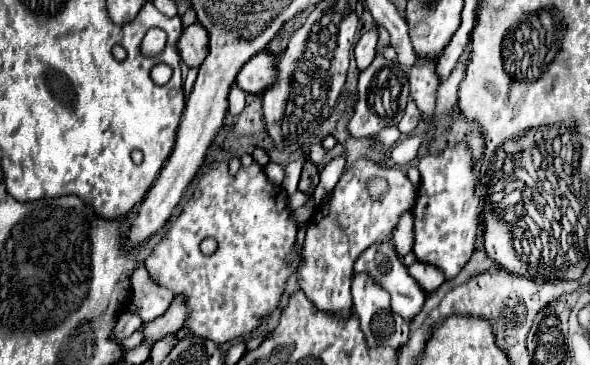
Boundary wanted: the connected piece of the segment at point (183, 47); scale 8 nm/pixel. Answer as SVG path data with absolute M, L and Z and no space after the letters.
M194 22L192 26L182 30L182 36L178 40L178 50L182 54L182 60L192 68L200 66L208 54L208 32L200 22Z

